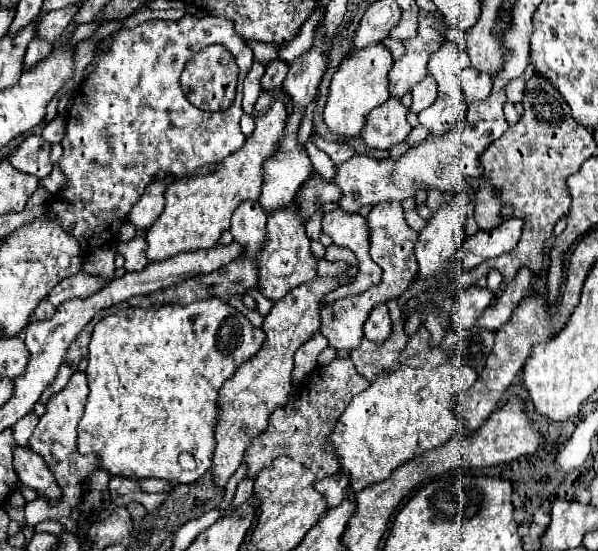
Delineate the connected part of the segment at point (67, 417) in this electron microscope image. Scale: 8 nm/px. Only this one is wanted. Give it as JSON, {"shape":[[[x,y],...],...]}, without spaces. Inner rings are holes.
{"shape":[[[76,371],[68,385],[54,393],[46,407],[46,413],[40,417],[32,437],[30,437],[30,447],[34,449],[34,453],[38,453],[48,469],[52,471],[52,475],[56,477],[56,483],[62,491],[62,497],[56,503],[50,503],[48,497],[38,495],[34,501],[30,501],[24,509],[26,513],[26,523],[28,525],[38,525],[42,521],[48,519],[56,519],[66,531],[72,533],[80,533],[80,525],[78,519],[82,515],[82,495],[84,495],[84,481],[90,477],[92,471],[96,471],[100,467],[100,457],[94,455],[80,455],[76,451],[76,425],[80,421],[80,417],[84,415],[84,405],[86,405],[86,397],[88,397],[88,381],[86,381],[86,373]]]}

